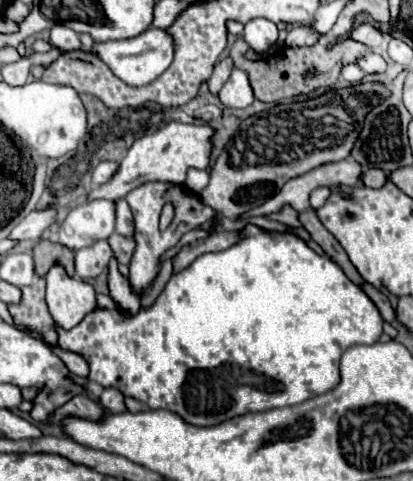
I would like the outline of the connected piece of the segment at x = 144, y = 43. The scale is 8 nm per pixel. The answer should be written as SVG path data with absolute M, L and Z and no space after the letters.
M150 27L138 37L132 37L128 41L102 41L102 43L94 41L92 53L100 57L112 69L116 77L136 87L136 85L152 83L156 77L160 77L170 67L172 57L174 57L174 43L172 43L172 37L164 29Z

